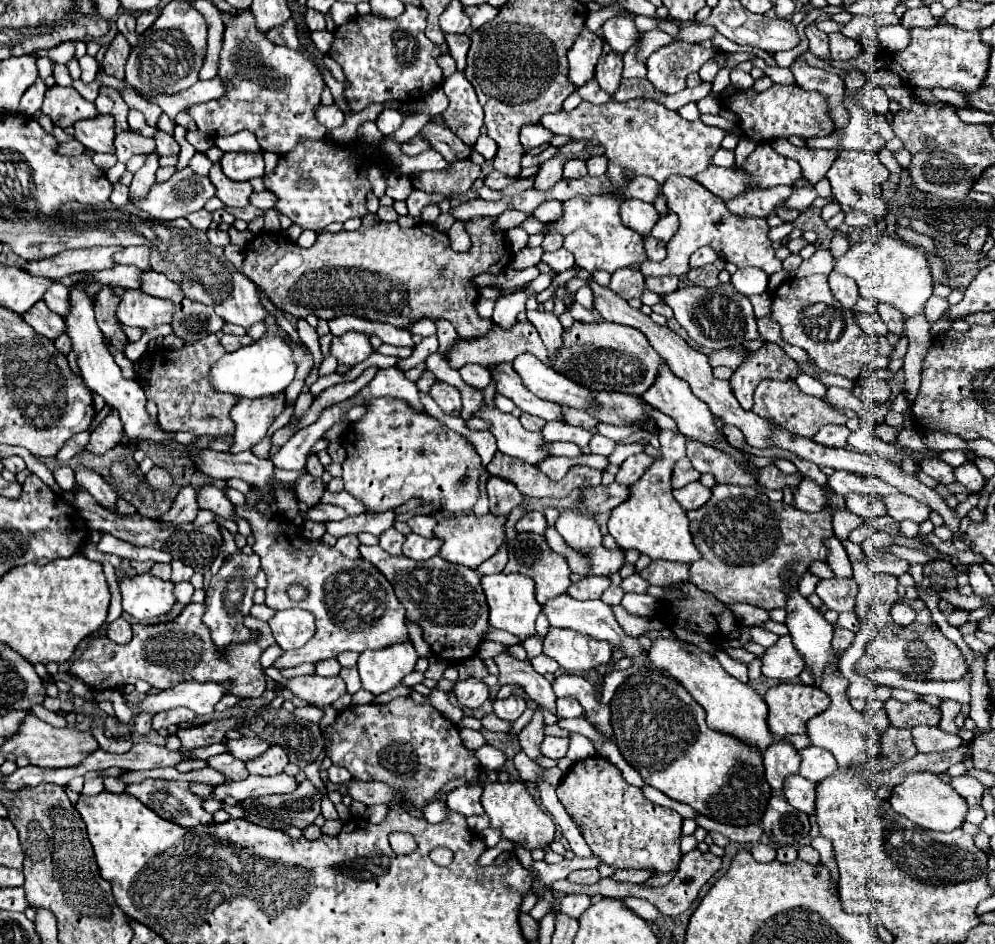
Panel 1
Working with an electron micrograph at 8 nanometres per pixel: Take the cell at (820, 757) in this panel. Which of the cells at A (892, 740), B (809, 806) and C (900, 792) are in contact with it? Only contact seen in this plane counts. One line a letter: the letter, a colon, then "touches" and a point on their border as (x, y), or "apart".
A: apart
B: touches (807, 778)
C: apart

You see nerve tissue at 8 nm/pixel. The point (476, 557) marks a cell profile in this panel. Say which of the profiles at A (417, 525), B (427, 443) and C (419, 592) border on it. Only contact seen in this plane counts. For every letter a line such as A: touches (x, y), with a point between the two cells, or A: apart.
A: touches (434, 527)
B: touches (457, 514)
C: touches (456, 563)

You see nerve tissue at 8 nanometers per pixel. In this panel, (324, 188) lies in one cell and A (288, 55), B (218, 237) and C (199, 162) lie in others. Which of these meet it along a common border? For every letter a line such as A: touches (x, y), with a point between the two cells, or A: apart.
A: touches (300, 142)
B: apart
C: apart

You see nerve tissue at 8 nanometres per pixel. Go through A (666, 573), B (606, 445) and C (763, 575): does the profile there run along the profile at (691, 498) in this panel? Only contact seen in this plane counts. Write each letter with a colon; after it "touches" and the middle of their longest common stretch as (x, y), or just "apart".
A: apart
B: apart
C: touches (703, 504)

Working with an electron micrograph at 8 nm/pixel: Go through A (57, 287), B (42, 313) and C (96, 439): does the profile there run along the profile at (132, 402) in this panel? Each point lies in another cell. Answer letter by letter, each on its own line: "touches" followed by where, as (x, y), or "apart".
A: touches (68, 301)
B: touches (64, 324)
C: touches (120, 422)

